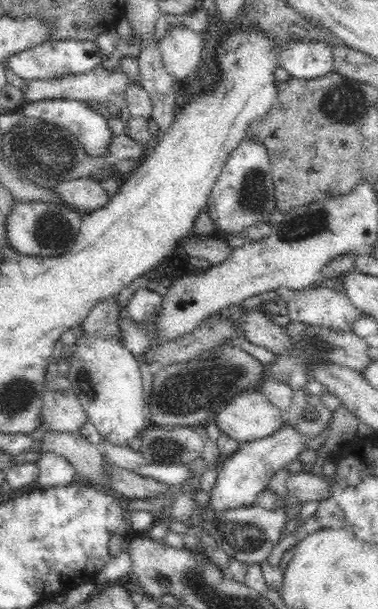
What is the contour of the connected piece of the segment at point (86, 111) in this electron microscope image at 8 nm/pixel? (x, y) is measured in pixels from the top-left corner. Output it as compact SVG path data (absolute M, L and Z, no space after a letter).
M42 99L41 101L33 101L33 103L23 102L20 110L27 118L53 123L59 128L70 131L82 145L86 154L91 157L101 157L101 155L109 153L109 143L111 143L114 134L107 124L108 119L85 102L75 99Z

